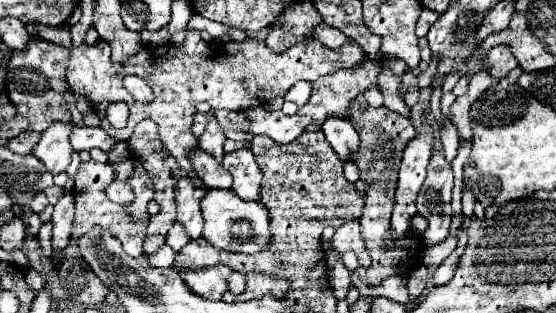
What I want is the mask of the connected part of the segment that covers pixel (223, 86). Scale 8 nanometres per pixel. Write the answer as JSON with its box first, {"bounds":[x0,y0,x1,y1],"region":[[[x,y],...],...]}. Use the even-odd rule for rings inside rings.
{"bounds":[92,30,364,184],"region":[[[188,30],[186,38],[182,42],[182,46],[172,46],[168,50],[160,50],[160,46],[148,46],[146,52],[144,48],[128,62],[124,62],[124,68],[132,68],[132,72],[128,75],[137,76],[148,82],[148,86],[152,88],[152,102],[148,104],[140,104],[140,102],[128,102],[130,106],[130,118],[126,128],[116,130],[110,126],[110,122],[106,120],[106,106],[110,102],[104,100],[92,100],[94,108],[100,116],[100,126],[116,140],[128,140],[132,136],[132,130],[138,122],[142,120],[152,120],[158,124],[160,130],[160,138],[164,142],[164,146],[168,148],[168,152],[178,160],[178,164],[184,168],[186,176],[192,176],[192,180],[196,180],[198,184],[202,182],[196,172],[192,172],[192,164],[188,160],[188,152],[192,148],[198,146],[194,134],[192,134],[192,120],[196,114],[196,96],[192,96],[194,84],[204,84],[204,102],[208,102],[212,106],[212,110],[216,108],[224,108],[224,110],[248,110],[254,106],[262,106],[266,102],[270,102],[272,98],[284,98],[286,92],[300,80],[306,82],[314,82],[324,74],[330,74],[334,70],[340,68],[358,68],[364,60],[364,50],[354,42],[348,40],[344,46],[340,46],[338,50],[330,50],[324,48],[324,44],[320,44],[318,40],[312,40],[312,36],[300,40],[296,46],[276,54],[270,48],[266,48],[264,40],[256,40],[256,38],[246,38],[244,42],[220,42],[220,44],[212,44],[212,42],[204,42],[198,30]],[[160,104],[162,106],[180,106],[180,112],[160,112]]]}

